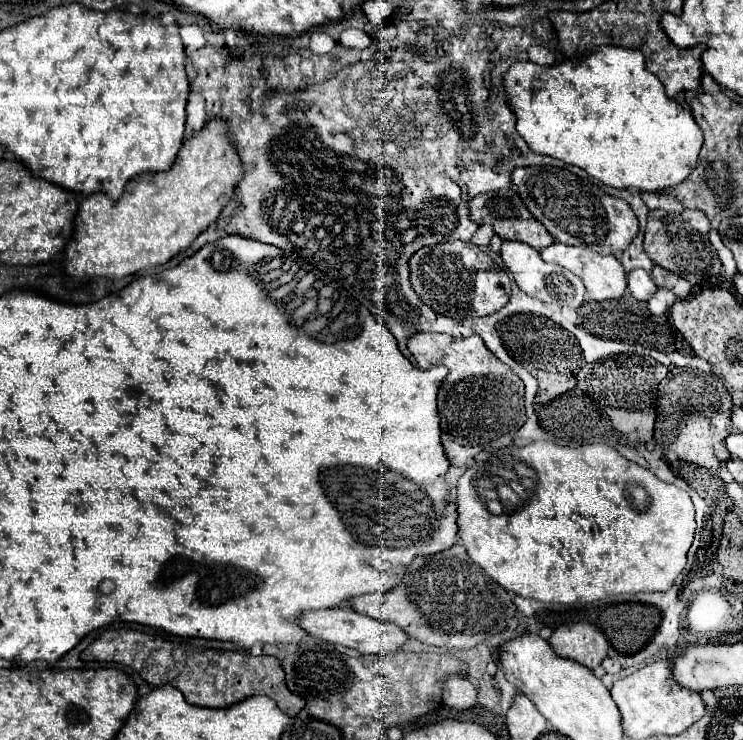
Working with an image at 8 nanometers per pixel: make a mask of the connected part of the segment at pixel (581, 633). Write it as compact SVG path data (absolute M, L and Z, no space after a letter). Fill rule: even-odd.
M589 622L561 625L549 638L549 644L563 658L571 658L587 668L597 668L607 656L609 642L605 634Z

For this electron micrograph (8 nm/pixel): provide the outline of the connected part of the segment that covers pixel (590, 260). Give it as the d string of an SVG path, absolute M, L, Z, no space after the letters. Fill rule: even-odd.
M553 242L551 246L539 250L539 254L545 258L545 262L559 264L559 266L563 266L565 270L573 272L577 278L581 278L591 300L621 298L623 292L625 292L625 288L627 288L623 264L621 264L615 256L601 256L601 254L591 252L591 250L587 250L587 248L571 248L571 246L559 244L559 242Z

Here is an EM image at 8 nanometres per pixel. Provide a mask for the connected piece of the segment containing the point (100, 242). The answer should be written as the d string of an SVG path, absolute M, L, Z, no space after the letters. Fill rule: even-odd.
M219 116L209 118L199 132L183 140L175 166L165 172L145 173L131 178L119 200L109 198L105 192L85 196L75 218L75 234L65 248L65 272L79 282L93 276L123 278L137 270L165 264L169 258L181 252L181 248L185 250L199 232L203 232L211 222L217 220L221 210L235 196L235 188L243 178L243 164L239 160L237 148L231 144L233 140L227 136L227 124L229 122Z

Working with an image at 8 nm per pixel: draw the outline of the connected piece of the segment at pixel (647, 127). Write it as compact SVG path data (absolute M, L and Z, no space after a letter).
M599 46L583 60L571 58L551 66L539 66L531 60L515 62L503 74L503 92L507 106L511 106L517 118L519 136L535 154L579 166L607 186L657 192L683 182L697 164L703 144L701 128L695 124L691 112L667 98L659 78L645 70L645 58L639 50Z

